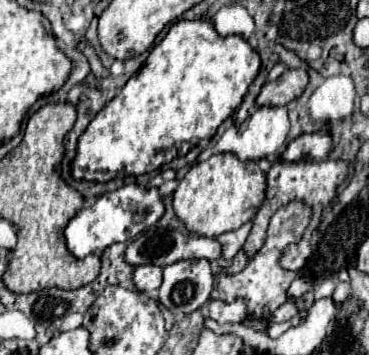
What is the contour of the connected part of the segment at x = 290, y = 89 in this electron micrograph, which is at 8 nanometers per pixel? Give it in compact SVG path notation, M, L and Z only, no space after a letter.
M287 70L275 82L267 82L257 96L257 106L285 106L301 96L307 86L305 70Z

